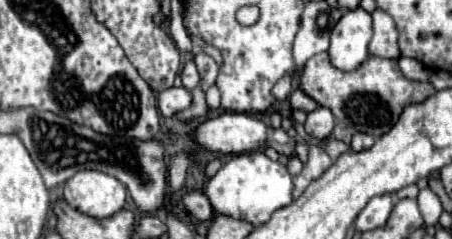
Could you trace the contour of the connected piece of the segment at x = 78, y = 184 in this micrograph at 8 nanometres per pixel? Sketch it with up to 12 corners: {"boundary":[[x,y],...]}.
{"boundary":[[81,170],[63,198],[87,216],[109,218],[127,190],[105,172]]}

